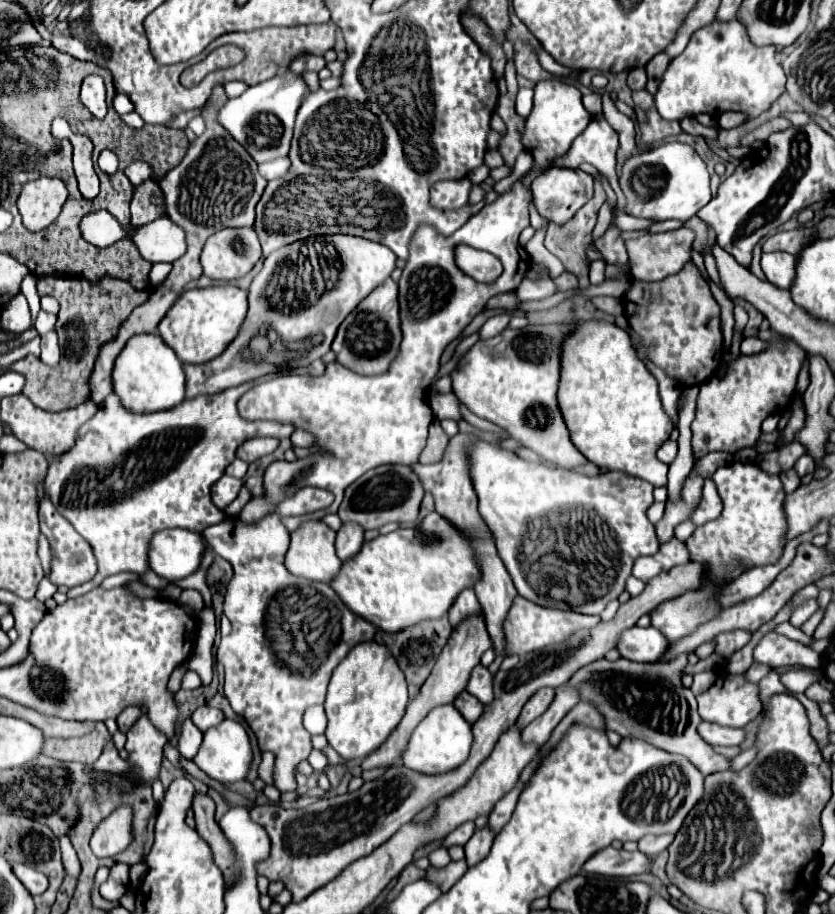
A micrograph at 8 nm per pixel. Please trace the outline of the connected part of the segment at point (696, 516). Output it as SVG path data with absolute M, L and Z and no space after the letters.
M706 478L702 488L702 500L696 508L696 512L692 512L690 520L696 526L702 526L706 522L710 522L720 516L722 512L722 500L718 496L717 489L714 488L714 480Z

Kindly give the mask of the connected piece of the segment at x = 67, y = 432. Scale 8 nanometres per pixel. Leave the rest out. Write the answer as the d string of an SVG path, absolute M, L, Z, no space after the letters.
M18 394L18 396L10 396L10 398L1 400L1 419L8 422L10 426L14 426L14 434L28 448L38 450L48 456L58 456L74 446L76 430L88 418L88 412L78 412L80 408L84 408L84 404L70 408L70 410L62 410L62 412L46 412L46 410L40 410L38 406L34 406L24 394Z

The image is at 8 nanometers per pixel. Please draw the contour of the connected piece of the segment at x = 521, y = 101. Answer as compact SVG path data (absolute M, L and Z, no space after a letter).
M520 88L518 90L518 98L516 98L516 114L520 118L528 118L530 110L532 110L532 88Z

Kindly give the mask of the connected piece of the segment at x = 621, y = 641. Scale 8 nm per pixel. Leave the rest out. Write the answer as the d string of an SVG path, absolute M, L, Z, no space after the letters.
M652 626L648 628L630 628L622 632L618 638L616 650L626 660L638 660L638 662L652 662L652 658L658 658L666 652L668 640Z

